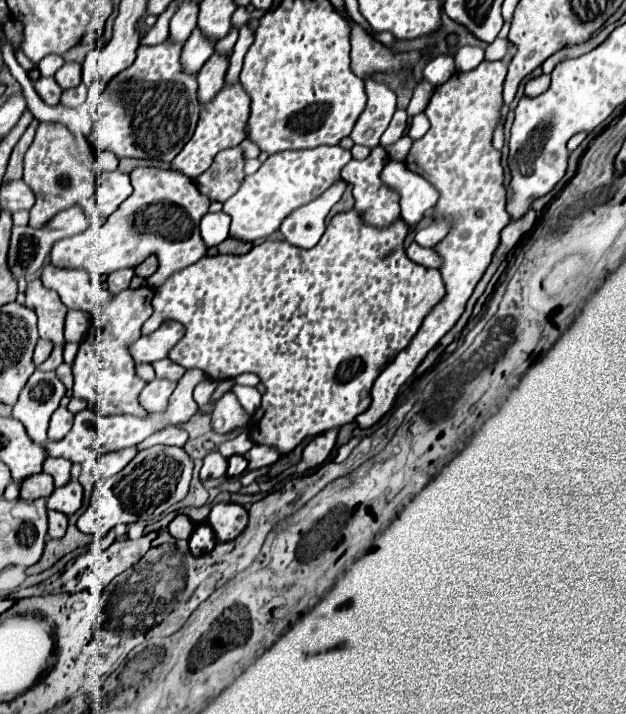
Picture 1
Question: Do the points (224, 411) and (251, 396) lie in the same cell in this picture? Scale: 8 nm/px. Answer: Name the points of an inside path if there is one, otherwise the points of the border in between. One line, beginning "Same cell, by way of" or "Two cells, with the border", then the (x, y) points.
Two cells, with the border (232, 390), (240, 405), (245, 409), (245, 412), (248, 412), (251, 416)

